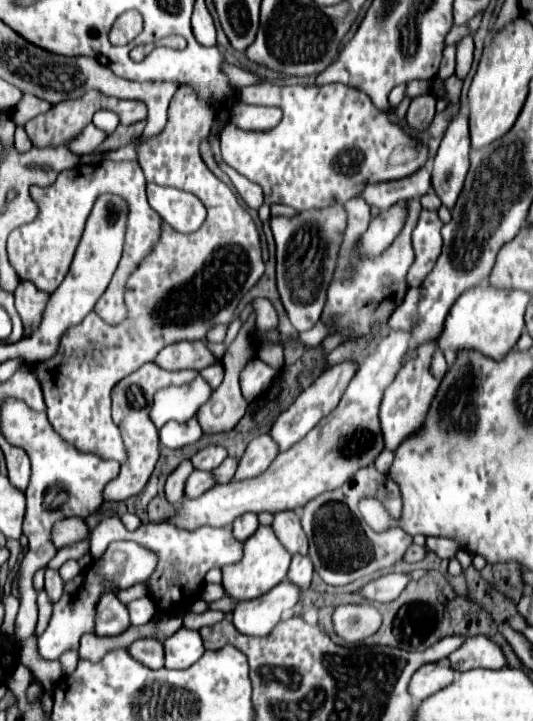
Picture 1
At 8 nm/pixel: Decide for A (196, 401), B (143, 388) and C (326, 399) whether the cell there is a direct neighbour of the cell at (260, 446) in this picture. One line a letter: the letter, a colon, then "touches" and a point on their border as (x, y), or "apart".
A: apart
B: apart
C: touches (274, 442)

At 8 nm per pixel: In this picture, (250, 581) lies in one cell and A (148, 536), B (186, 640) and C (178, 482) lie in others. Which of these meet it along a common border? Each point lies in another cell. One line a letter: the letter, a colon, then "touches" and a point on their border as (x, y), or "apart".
A: touches (239, 560)
B: apart
C: apart

